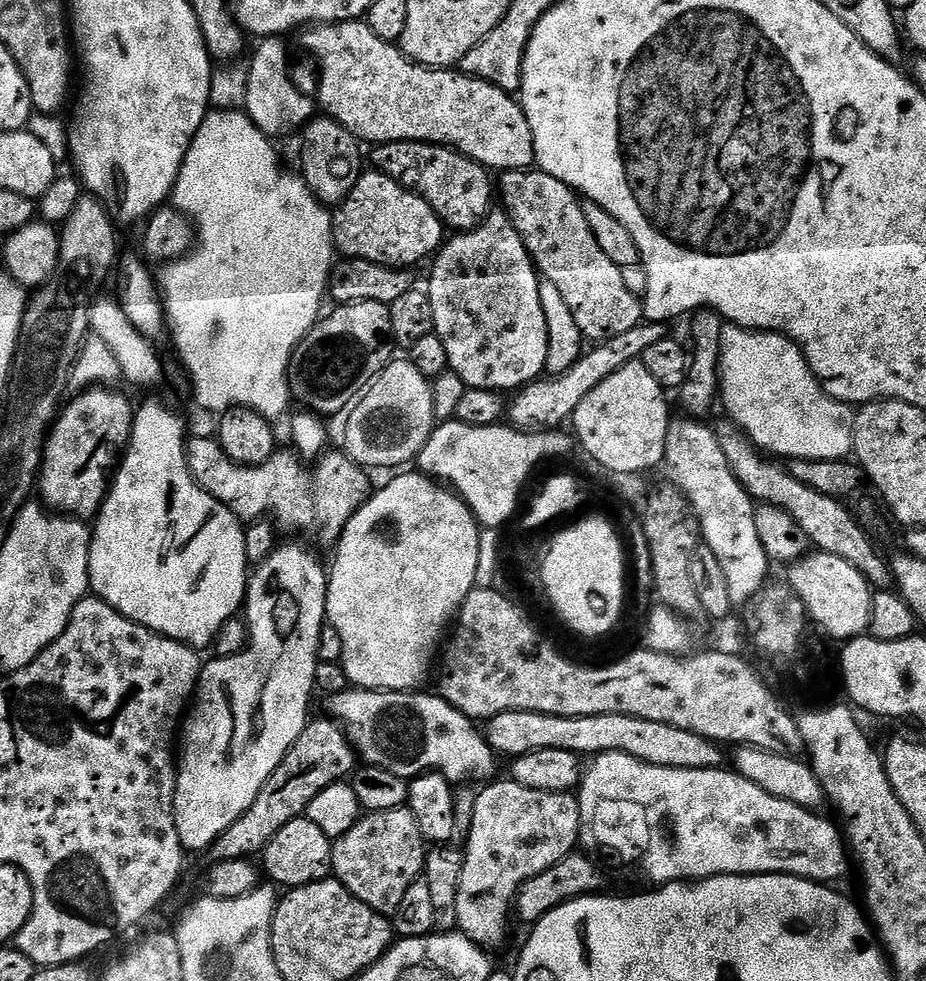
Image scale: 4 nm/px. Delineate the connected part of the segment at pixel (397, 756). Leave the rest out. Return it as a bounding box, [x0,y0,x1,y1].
[326,686,498,782]

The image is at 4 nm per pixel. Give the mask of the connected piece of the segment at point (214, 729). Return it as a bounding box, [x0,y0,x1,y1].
[174,543,328,853]

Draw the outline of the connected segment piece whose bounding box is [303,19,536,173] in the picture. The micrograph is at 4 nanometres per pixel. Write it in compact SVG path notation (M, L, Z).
M363 19L312 26L304 34L304 48L320 67L318 104L322 112L324 108L323 115L329 120L337 120L365 145L407 140L443 144L446 148L454 148L463 156L470 157L483 168L497 173L528 170L536 164L534 134L530 130L524 108L513 93L485 80L466 76L459 70L427 68L425 64L416 64L395 43L376 37L374 30Z

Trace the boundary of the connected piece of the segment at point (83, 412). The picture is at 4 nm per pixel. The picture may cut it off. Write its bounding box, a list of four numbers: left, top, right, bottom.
[38,386,134,518]

